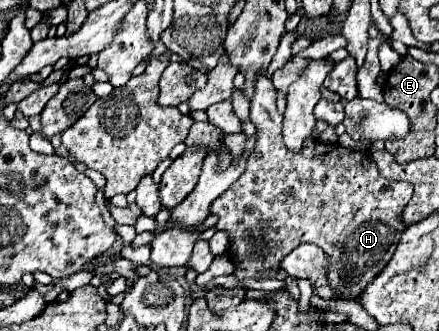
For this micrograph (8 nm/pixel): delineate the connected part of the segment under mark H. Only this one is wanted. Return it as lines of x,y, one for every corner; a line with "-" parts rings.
259,76
255,84
255,94
251,98
251,122
257,126
255,148
247,158
245,172
233,182
227,192
223,192
213,204
211,212
219,216
217,230
225,230
231,238
229,256
235,264
237,278
257,278
259,274
279,270
279,262
301,242
311,242
323,248
331,256
329,264
329,284
335,294
349,300
351,294
359,294
383,264
391,260
401,232
407,228
401,220
405,204
413,196
413,186
407,182
393,182
379,174
371,154
349,150
339,144
321,144
317,140
307,140
299,154
291,154
283,146
281,138
281,114
275,108
275,88
271,80

